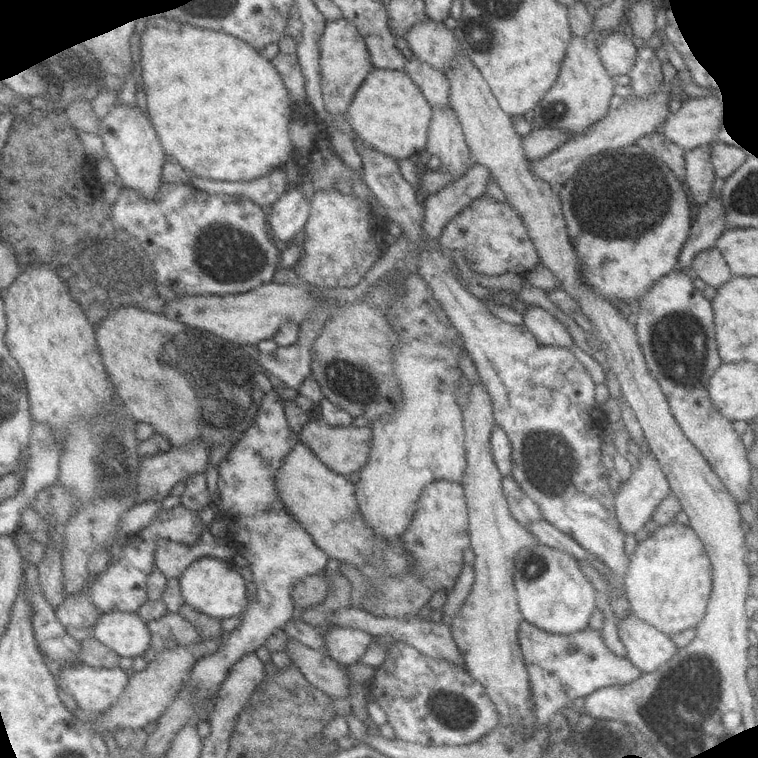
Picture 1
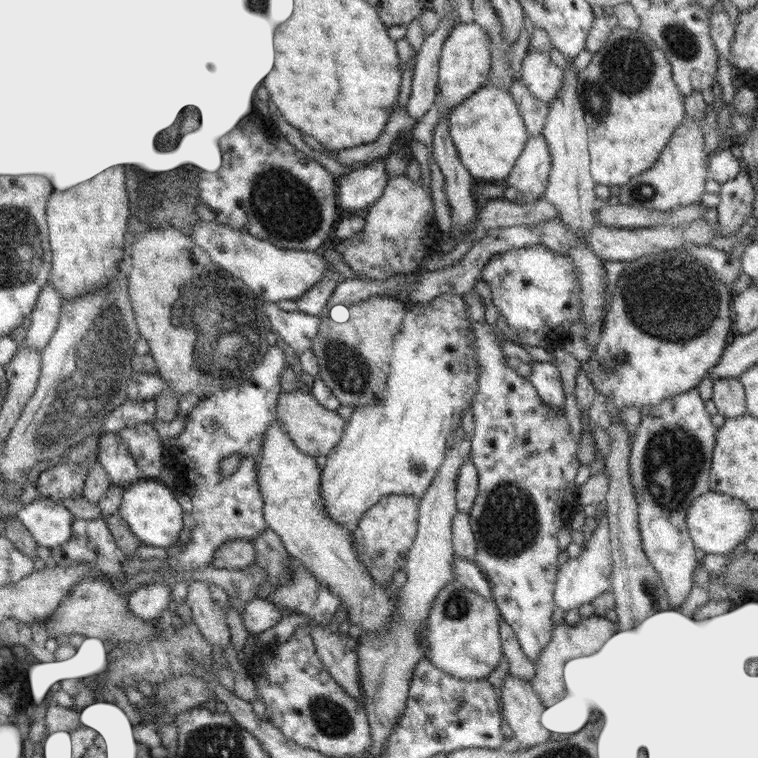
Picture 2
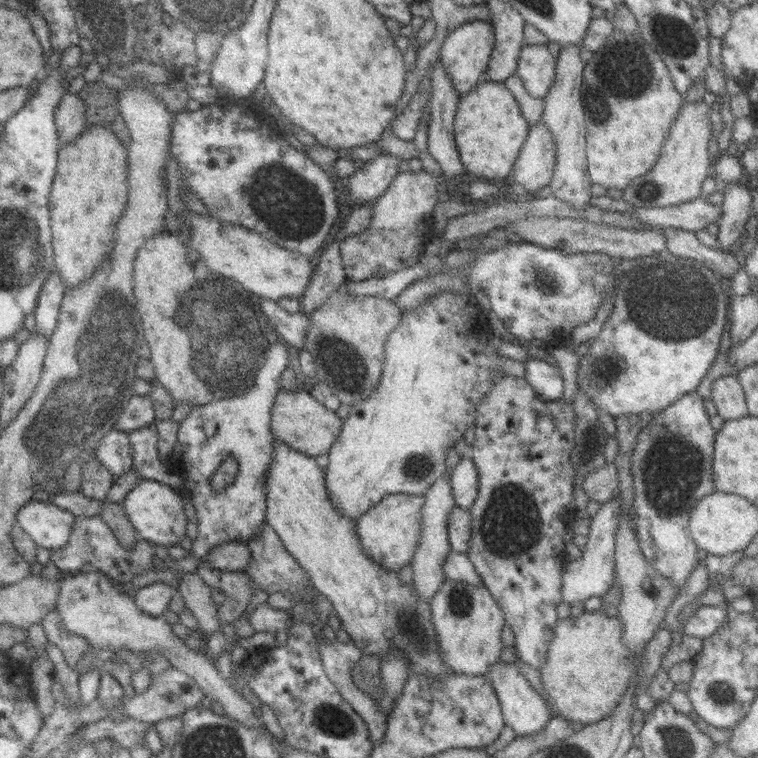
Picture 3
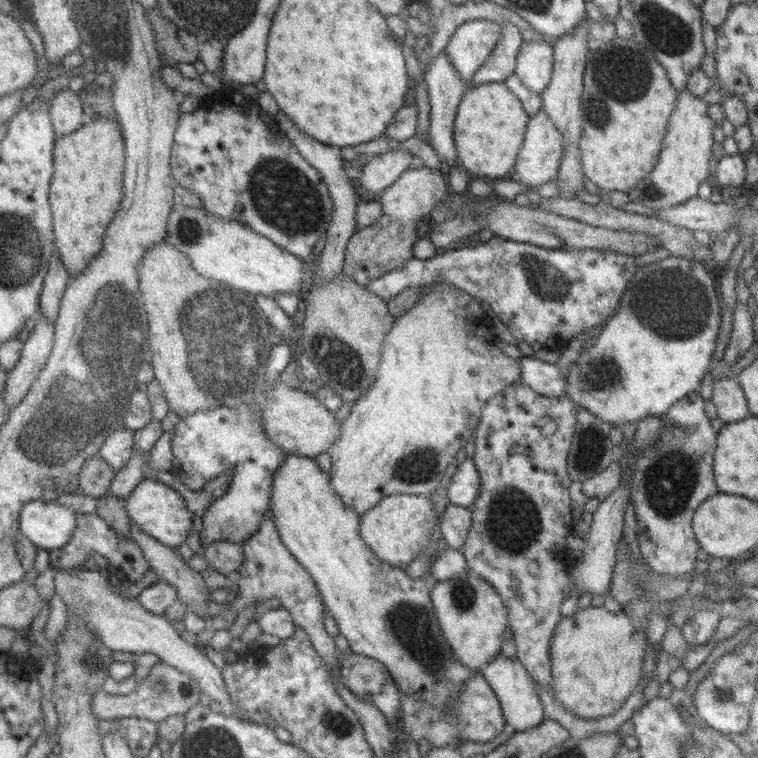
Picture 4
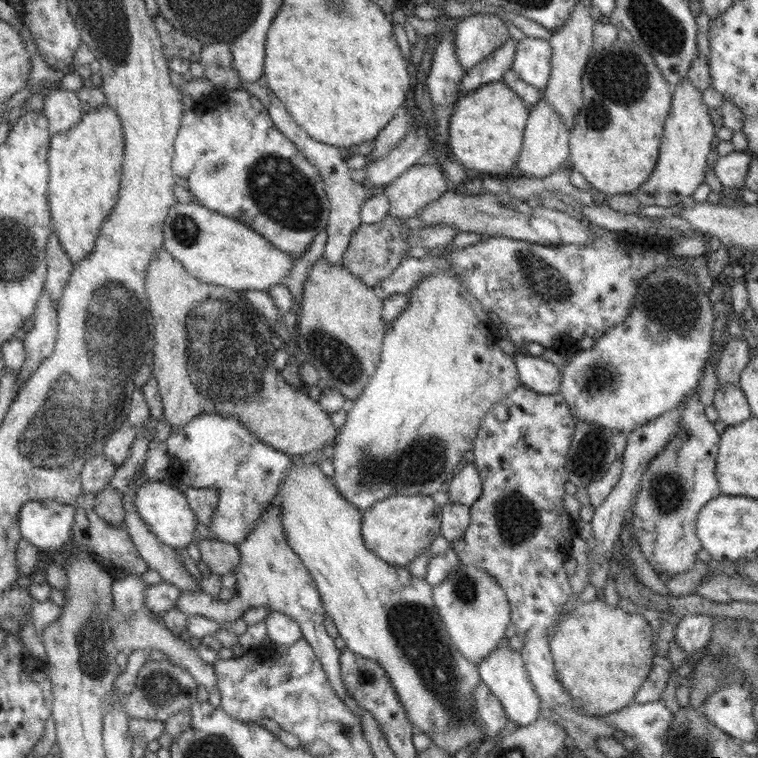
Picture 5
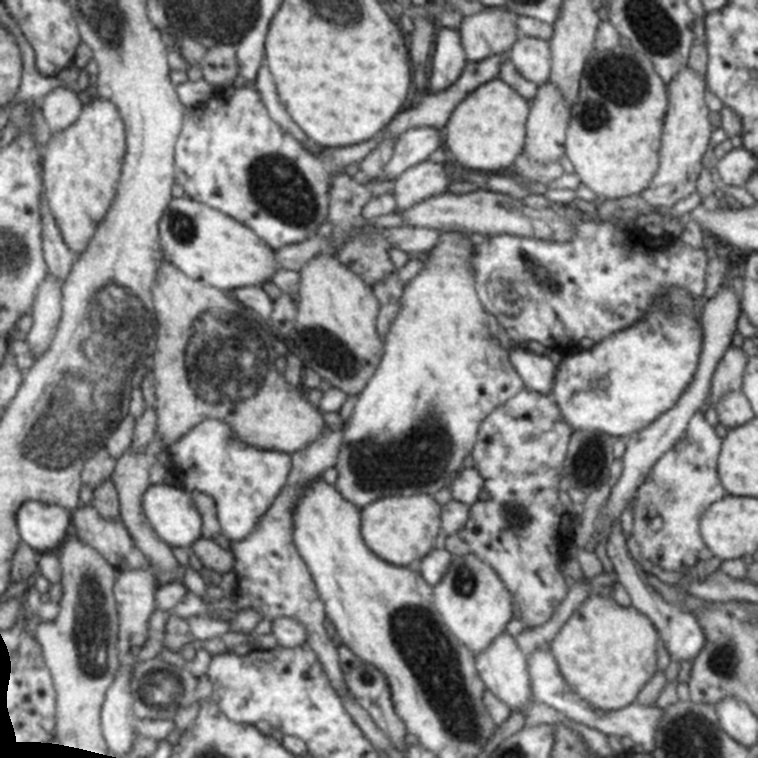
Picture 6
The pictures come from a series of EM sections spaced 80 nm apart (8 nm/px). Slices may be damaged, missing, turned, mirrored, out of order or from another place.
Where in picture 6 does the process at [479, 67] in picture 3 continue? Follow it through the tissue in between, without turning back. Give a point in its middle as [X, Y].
[493, 31]

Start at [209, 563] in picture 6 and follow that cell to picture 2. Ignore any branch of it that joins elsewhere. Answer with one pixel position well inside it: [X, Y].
[238, 555]

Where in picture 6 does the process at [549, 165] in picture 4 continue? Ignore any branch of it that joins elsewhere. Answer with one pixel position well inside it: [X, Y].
[546, 125]

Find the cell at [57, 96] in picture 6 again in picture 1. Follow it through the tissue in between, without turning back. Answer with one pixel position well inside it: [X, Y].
[3, 265]

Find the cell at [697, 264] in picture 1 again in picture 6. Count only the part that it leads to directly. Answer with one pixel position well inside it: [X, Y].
[733, 410]

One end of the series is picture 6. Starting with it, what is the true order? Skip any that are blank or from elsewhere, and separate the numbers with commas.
6, 5, 4, 3, 2, 1

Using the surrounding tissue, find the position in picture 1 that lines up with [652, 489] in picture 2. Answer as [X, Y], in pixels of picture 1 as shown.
[673, 382]

